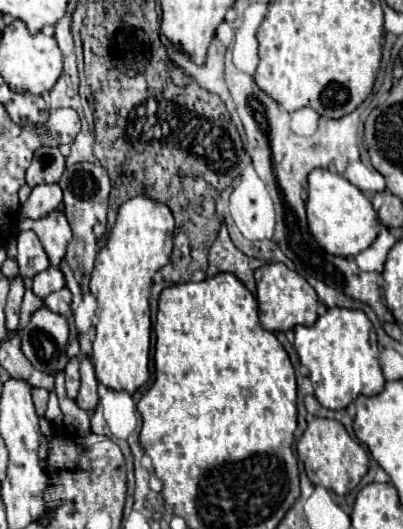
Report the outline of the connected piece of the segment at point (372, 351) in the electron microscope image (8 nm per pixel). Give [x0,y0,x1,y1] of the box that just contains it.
[295,308,385,410]

